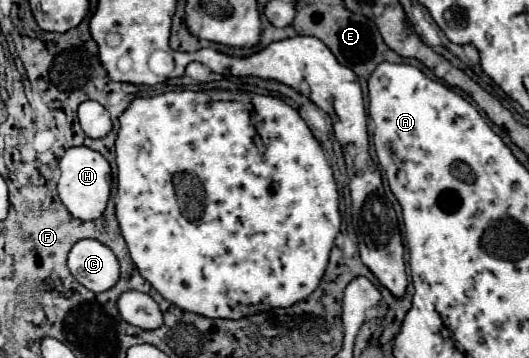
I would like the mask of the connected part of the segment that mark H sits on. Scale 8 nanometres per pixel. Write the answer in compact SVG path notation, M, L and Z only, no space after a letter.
M73 146L65 150L65 154L59 160L59 182L57 182L57 192L65 208L81 220L95 220L103 214L109 192L111 192L111 168L109 162L95 150L87 146Z

